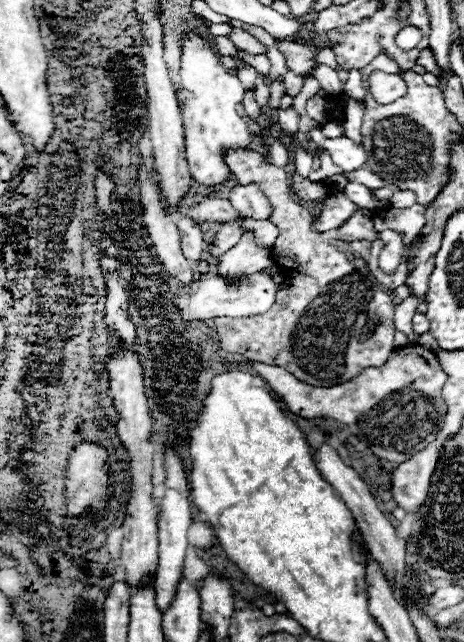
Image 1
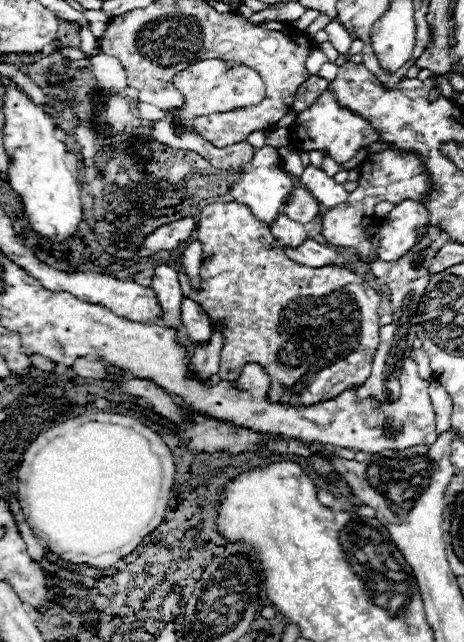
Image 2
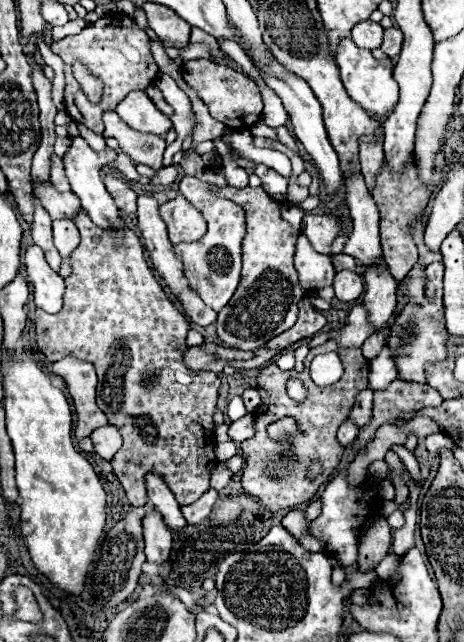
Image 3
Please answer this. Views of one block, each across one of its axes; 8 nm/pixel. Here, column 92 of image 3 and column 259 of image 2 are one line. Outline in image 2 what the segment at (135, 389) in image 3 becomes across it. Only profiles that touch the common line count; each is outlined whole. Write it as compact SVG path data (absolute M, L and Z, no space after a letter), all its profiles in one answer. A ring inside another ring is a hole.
M216 202L216 204L208 204L202 208L200 212L200 218L198 218L198 232L196 232L196 240L202 244L202 268L200 268L200 274L202 274L202 290L200 292L194 292L191 287L190 281L186 274L179 273L179 282L183 296L188 296L190 300L196 300L204 312L210 316L212 324L218 324L222 326L222 334L224 334L224 346L222 346L222 352L220 352L220 380L236 380L242 372L242 368L250 362L256 362L260 364L266 374L270 376L270 388L268 388L268 400L272 404L286 404L286 406L312 406L312 404L318 404L318 402L324 402L324 400L332 400L336 398L340 392L348 390L350 386L356 386L360 388L364 384L364 380L370 376L370 370L372 370L372 356L378 348L378 304L380 304L380 296L376 290L372 290L368 286L368 282L364 282L356 272L352 272L350 268L342 268L342 266L326 266L326 268L306 268L302 264L296 264L292 260L288 260L288 256L284 254L284 250L276 244L276 240L272 238L270 230L266 224L262 222L256 222L254 216L250 214L250 210L244 206L244 204L238 204L238 202Z

